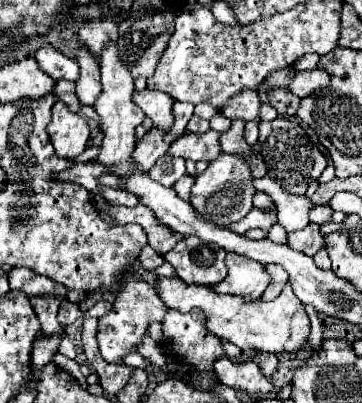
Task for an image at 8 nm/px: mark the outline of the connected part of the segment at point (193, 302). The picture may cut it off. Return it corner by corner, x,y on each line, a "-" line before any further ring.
163,278
157,282
157,294
159,298
167,304
167,308
175,308
179,312
189,312
191,308
201,308
207,316
207,328
221,340
227,340
239,348
247,350
257,350
257,352
297,352
305,346
311,326
309,326
309,316
295,296
291,284
281,290
281,294
271,300
253,300
253,302
243,302
239,296
231,294
217,294
209,286
199,286
199,284
185,284
179,278

